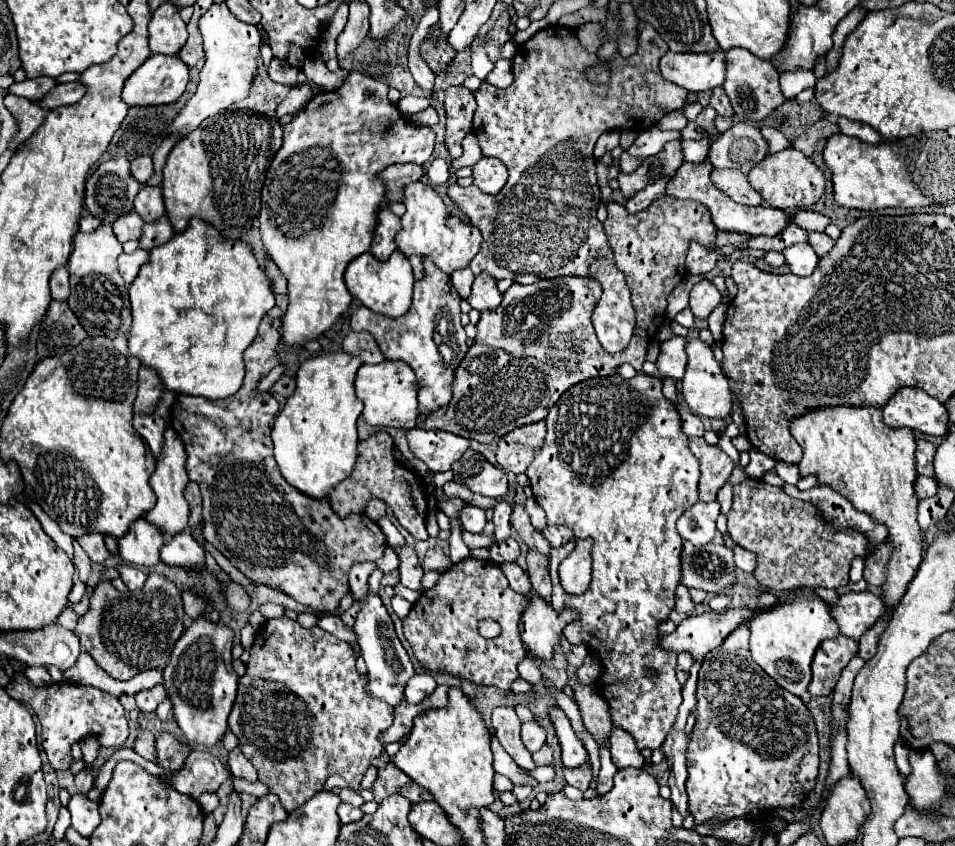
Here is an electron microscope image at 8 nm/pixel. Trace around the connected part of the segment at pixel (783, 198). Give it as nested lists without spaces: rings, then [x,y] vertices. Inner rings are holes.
[[[785,148],[781,152],[765,156],[763,162],[755,164],[749,172],[749,182],[763,196],[763,200],[769,202],[769,206],[781,210],[801,210],[809,204],[815,204],[825,190],[823,172],[795,148]]]

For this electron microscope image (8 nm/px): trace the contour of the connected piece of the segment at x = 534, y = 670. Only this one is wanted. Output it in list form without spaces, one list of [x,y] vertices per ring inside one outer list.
[[[525,658],[525,660],[519,664],[519,674],[521,674],[523,680],[527,680],[527,682],[531,682],[531,684],[541,682],[541,678],[543,678],[537,662],[533,662],[531,658]]]

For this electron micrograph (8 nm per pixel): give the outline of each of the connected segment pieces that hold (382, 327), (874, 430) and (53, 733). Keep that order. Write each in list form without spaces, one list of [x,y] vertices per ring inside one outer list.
[[[423,258],[423,278],[415,282],[413,304],[407,314],[399,318],[387,318],[365,306],[351,314],[351,328],[355,332],[369,332],[379,344],[387,360],[403,360],[417,374],[419,384],[419,412],[429,414],[441,406],[447,406],[451,400],[451,382],[453,372],[467,352],[467,336],[461,326],[461,296],[453,288],[449,274],[441,274],[429,258]]]
[[[821,406],[791,418],[791,434],[803,448],[799,462],[801,476],[817,474],[821,484],[829,484],[851,500],[857,510],[889,526],[889,542],[893,542],[897,550],[889,560],[883,600],[887,606],[897,606],[923,560],[921,530],[917,524],[919,500],[913,492],[917,478],[913,432],[909,428],[887,428],[881,418],[881,408],[877,406]]]
[[[63,682],[63,684],[51,684],[47,688],[37,688],[33,684],[29,684],[33,696],[31,700],[25,700],[25,704],[29,704],[43,730],[41,730],[41,738],[43,738],[43,750],[49,758],[49,762],[53,764],[55,770],[69,770],[73,764],[73,756],[71,756],[71,744],[83,740],[85,736],[97,736],[101,746],[123,746],[127,740],[127,718],[123,714],[123,706],[119,702],[117,696],[103,692],[99,688],[93,686],[83,686],[77,682]]]

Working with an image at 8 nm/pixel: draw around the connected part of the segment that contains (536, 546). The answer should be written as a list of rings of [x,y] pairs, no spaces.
[[[515,504],[513,506],[513,514],[511,514],[511,526],[513,530],[519,534],[519,538],[531,548],[531,550],[541,550],[541,554],[550,557],[550,545],[537,534],[537,530],[533,528],[529,514],[525,510],[523,504]]]

